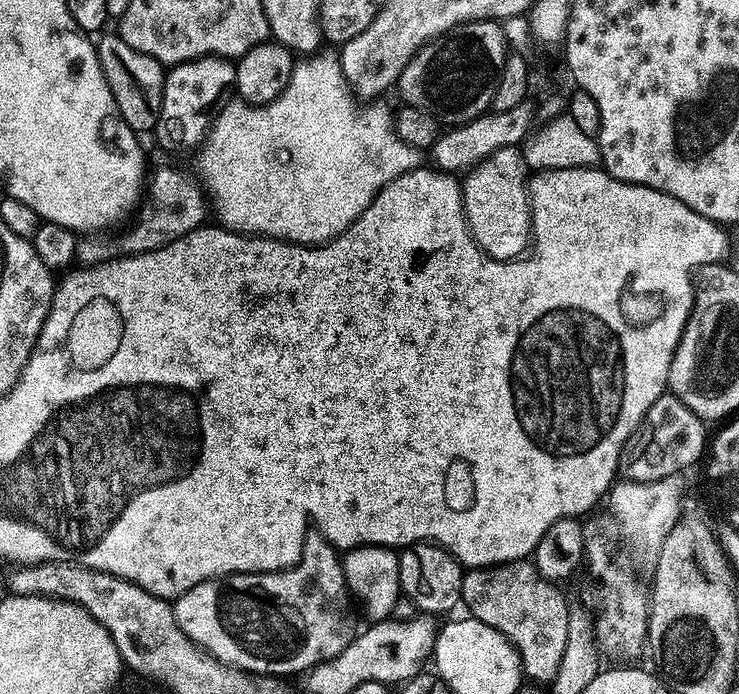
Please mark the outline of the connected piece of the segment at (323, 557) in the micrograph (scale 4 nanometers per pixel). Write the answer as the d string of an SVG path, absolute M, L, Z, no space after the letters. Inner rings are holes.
M312 530L304 537L300 560L291 568L282 572L237 572L204 580L175 597L172 612L182 631L215 660L261 676L288 678L291 672L304 674L323 660L332 659L351 642L354 627L348 613L348 600L350 602L350 593L344 580L341 553L319 531Z

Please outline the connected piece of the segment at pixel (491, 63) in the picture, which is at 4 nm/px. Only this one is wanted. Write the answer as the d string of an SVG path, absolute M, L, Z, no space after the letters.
M495 19L470 20L466 24L459 24L447 35L437 36L429 44L416 51L416 55L404 69L398 81L400 96L409 108L426 110L436 117L444 126L459 126L469 124L476 117L485 115L491 109L494 90L504 73L504 67L510 55L508 40L499 28Z

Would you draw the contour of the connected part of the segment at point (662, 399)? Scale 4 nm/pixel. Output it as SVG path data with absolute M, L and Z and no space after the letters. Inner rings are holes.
M665 394L656 399L632 431L620 452L619 475L635 484L649 484L667 476L683 473L706 452L705 421L694 415L677 396Z

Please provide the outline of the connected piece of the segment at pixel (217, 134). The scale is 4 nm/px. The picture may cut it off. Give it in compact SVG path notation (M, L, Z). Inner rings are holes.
M317 51L295 65L292 70L290 82L268 104L249 104L239 98L229 99L215 113L214 119L208 129L208 135L199 145L200 153L196 156L196 172L199 183L208 191L208 200L212 203L212 212L217 216L219 227L228 229L229 232L263 236L270 240L286 240L290 244L307 244L319 246L327 241L336 239L340 233L345 232L352 223L370 206L370 202L394 178L406 174L421 163L421 153L411 148L399 133L396 132L394 112L380 102L361 102L354 95L351 85L344 77L344 70L340 65L339 55L335 51ZM360 168L372 168L372 177L364 176Z

